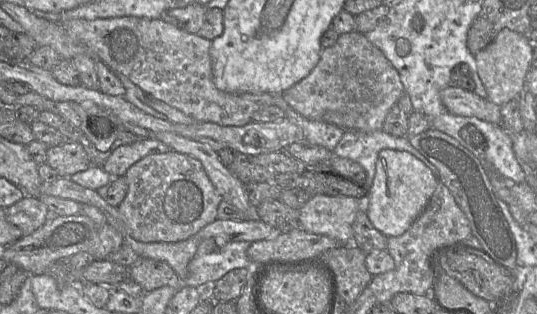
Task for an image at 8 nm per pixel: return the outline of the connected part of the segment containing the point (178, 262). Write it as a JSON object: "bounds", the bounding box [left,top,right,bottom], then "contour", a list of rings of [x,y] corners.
{"bounds":[126,235,201,279],"contour":[[[196,235],[177,242],[136,242],[126,241],[130,243],[132,249],[142,258],[150,258],[157,261],[166,262],[176,274],[183,279],[186,275],[187,265],[197,252],[201,241],[196,238]]]}

